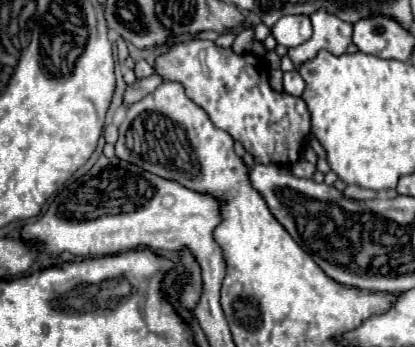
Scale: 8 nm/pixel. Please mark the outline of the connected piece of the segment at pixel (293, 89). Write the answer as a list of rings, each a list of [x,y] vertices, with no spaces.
[[[296,69],[284,73],[284,91],[288,95],[294,95],[294,97],[302,95],[302,91],[304,91],[304,79],[300,77],[300,73]]]

